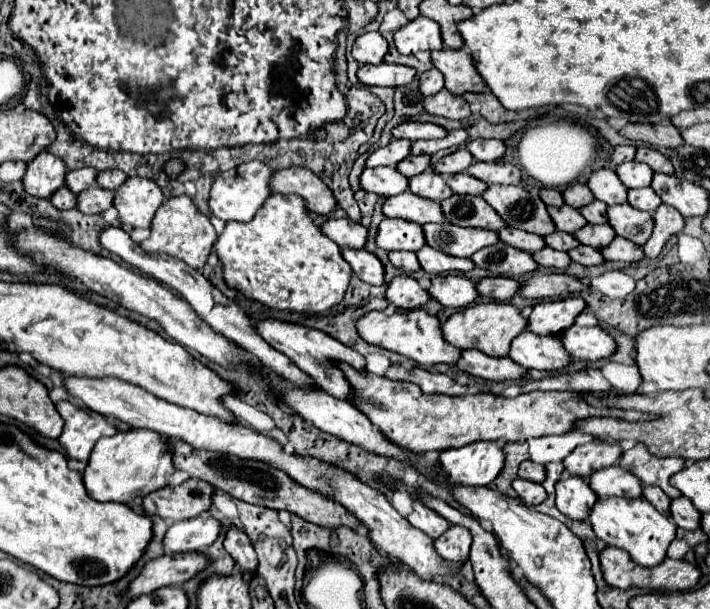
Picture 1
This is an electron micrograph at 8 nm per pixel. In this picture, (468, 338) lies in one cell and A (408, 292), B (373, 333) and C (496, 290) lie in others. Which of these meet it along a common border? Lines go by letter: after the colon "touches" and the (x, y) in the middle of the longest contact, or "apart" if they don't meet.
A: apart
B: touches (446, 341)
C: touches (500, 301)

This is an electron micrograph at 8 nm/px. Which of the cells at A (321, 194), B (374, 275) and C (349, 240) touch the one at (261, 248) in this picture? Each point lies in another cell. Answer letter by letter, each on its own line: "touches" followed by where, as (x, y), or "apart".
A: touches (299, 197)
B: touches (346, 261)
C: touches (330, 238)

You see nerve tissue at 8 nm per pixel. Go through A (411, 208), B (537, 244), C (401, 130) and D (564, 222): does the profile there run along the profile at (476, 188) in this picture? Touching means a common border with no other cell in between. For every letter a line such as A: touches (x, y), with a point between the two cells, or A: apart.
A: apart
B: apart
C: apart
D: apart

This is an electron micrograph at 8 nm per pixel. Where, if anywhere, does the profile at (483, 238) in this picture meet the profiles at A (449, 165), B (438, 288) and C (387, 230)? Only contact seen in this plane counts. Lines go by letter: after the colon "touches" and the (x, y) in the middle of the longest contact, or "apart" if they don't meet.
A: apart
B: apart
C: touches (423, 235)

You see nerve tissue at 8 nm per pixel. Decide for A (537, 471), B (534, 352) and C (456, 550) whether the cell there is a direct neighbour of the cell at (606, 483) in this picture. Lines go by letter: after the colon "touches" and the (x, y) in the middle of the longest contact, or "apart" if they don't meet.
A: apart
B: apart
C: apart

